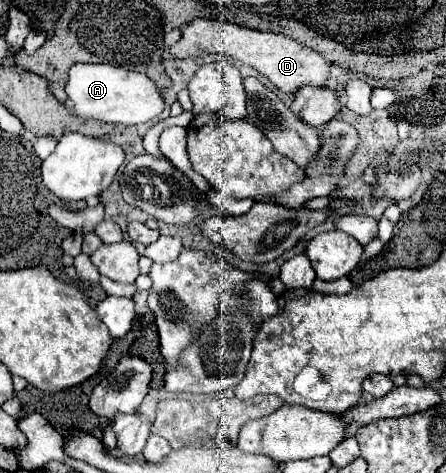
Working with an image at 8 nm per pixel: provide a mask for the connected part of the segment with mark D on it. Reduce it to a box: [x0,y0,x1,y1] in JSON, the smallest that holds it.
[169,20,333,94]

